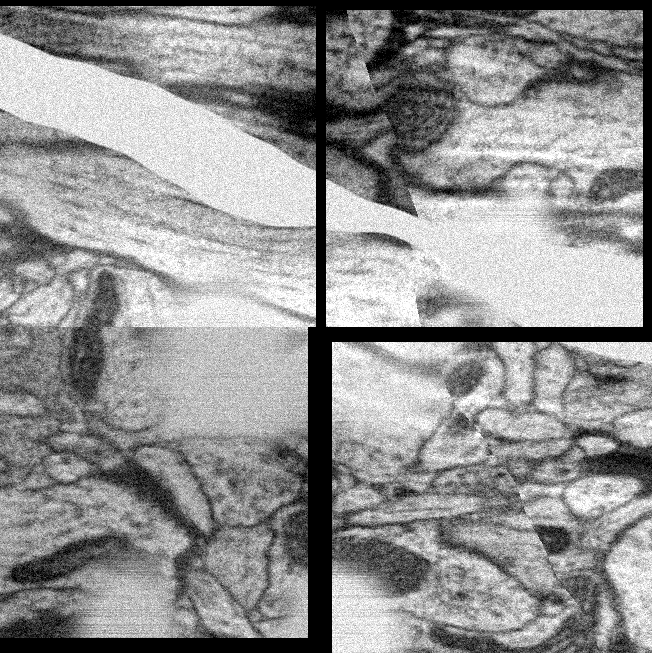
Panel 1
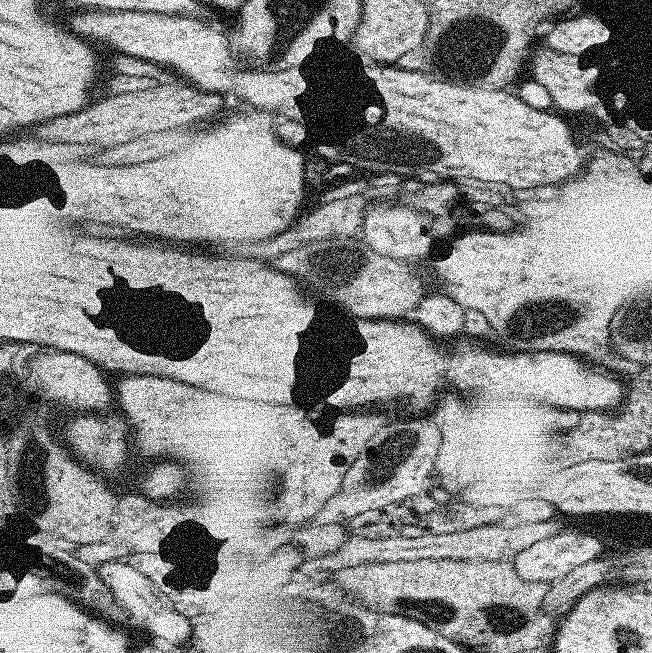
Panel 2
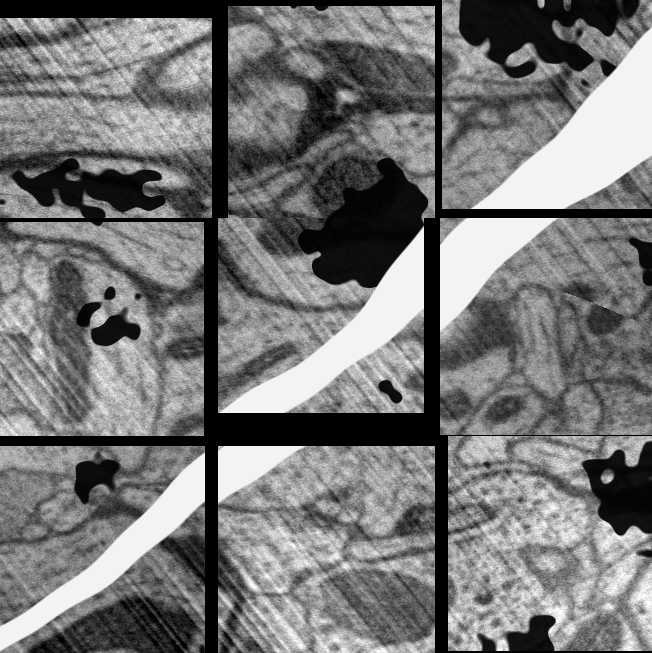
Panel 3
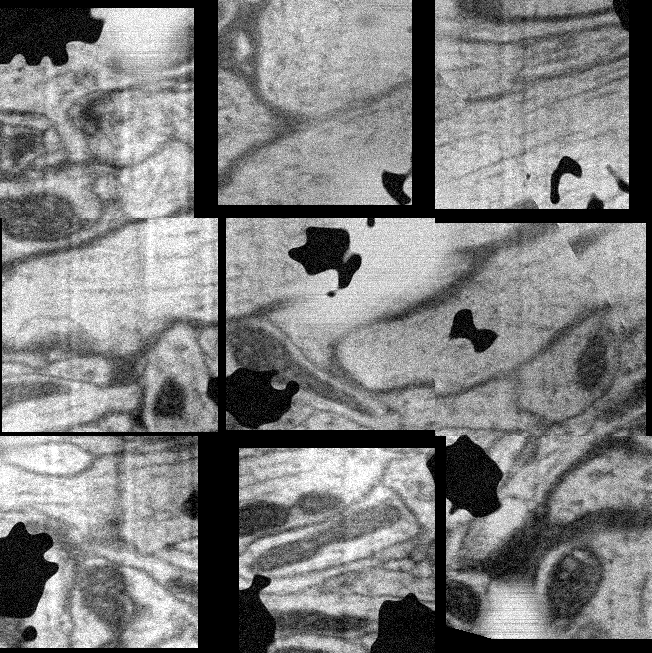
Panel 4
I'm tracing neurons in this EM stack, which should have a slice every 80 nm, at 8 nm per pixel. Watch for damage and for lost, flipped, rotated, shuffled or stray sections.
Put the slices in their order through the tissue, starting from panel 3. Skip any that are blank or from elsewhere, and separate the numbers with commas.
3, 1, 2, 4

